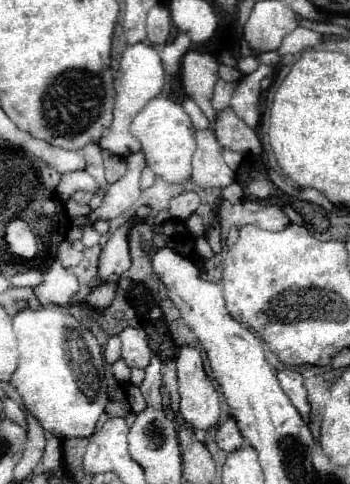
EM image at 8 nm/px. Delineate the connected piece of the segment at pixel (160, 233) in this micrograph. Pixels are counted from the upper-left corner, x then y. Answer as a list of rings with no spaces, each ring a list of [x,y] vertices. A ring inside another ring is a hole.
[[[166,220],[158,226],[154,226],[154,238],[152,238],[156,248],[172,248],[184,258],[190,258],[194,262],[200,262],[194,252],[194,236],[188,232],[186,222],[182,220]],[[188,238],[188,240],[184,240]]]

